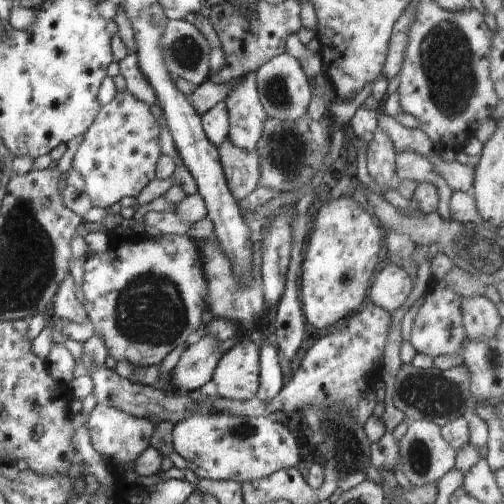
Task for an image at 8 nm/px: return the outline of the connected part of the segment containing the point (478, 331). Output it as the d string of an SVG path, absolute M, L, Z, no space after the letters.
M484 295L462 298L460 310L468 339L491 337L503 321L495 304Z

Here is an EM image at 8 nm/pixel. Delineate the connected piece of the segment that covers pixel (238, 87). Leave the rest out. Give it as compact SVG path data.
M255 73L245 74L226 95L229 116L228 138L244 150L256 149L267 119L259 99Z

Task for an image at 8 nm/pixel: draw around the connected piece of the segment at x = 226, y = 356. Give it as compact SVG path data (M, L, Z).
M243 340L221 356L211 378L221 397L244 402L257 396L259 349L252 341Z

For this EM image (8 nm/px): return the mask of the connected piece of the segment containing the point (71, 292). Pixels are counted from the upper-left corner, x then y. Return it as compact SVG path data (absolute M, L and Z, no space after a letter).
M69 271L54 295L52 318L64 318L64 320L78 322L78 324L89 320L85 307L78 301L75 287L76 285Z

